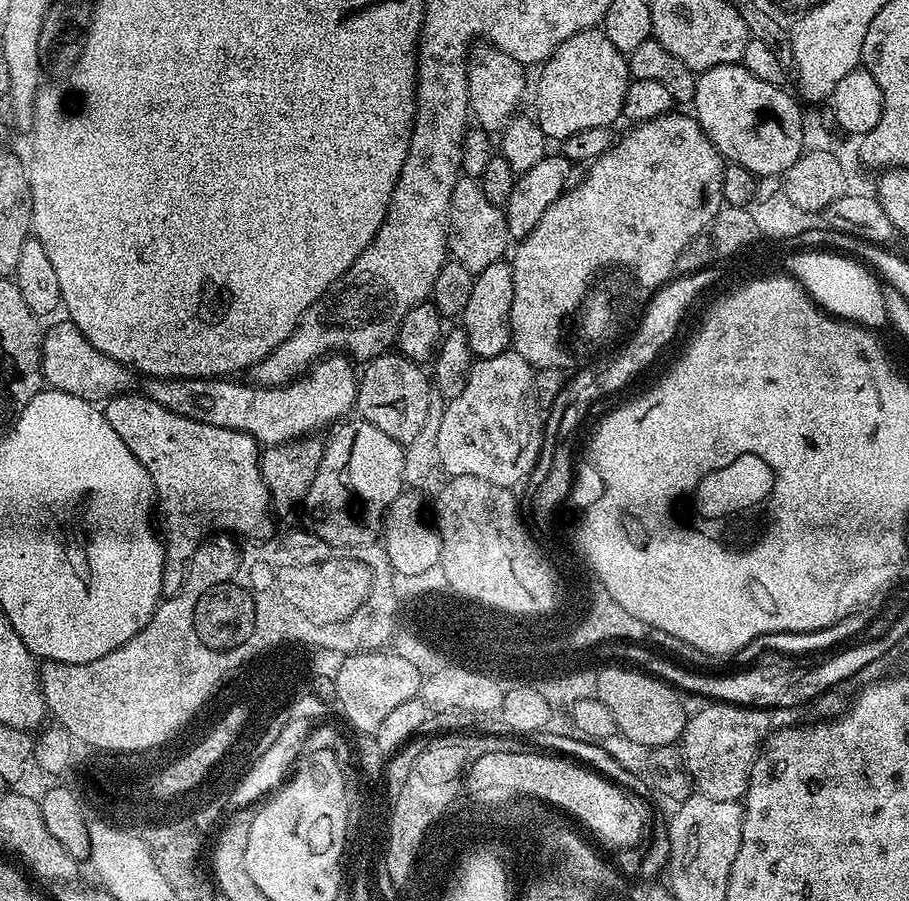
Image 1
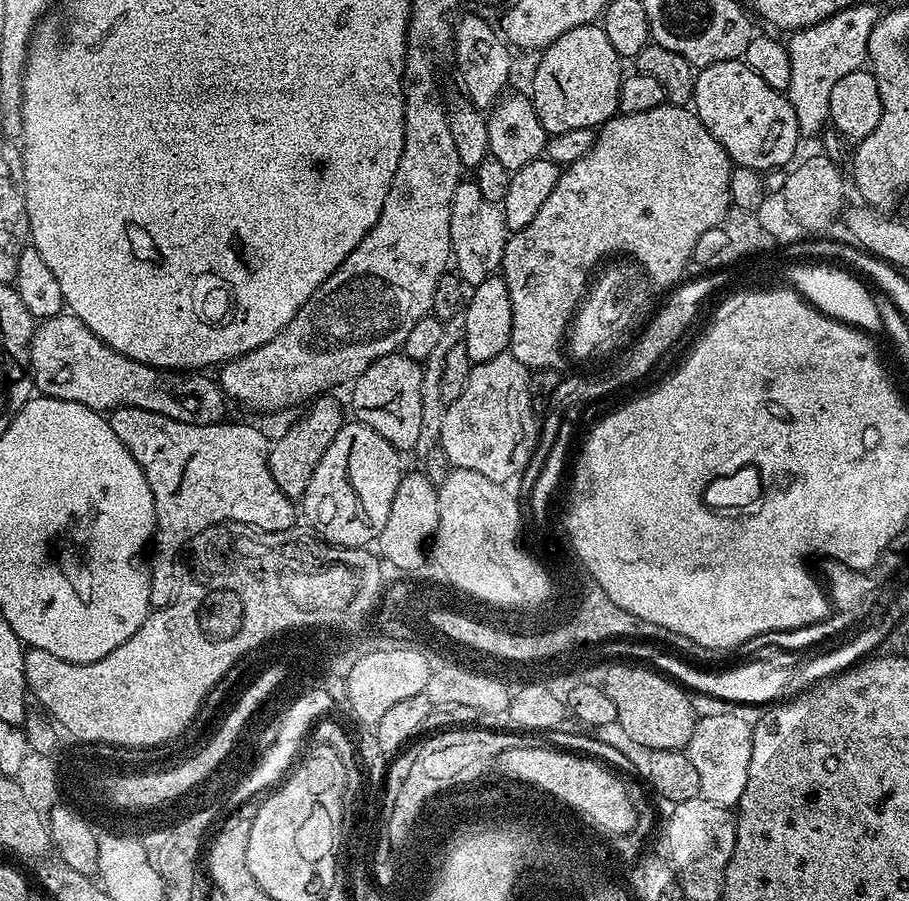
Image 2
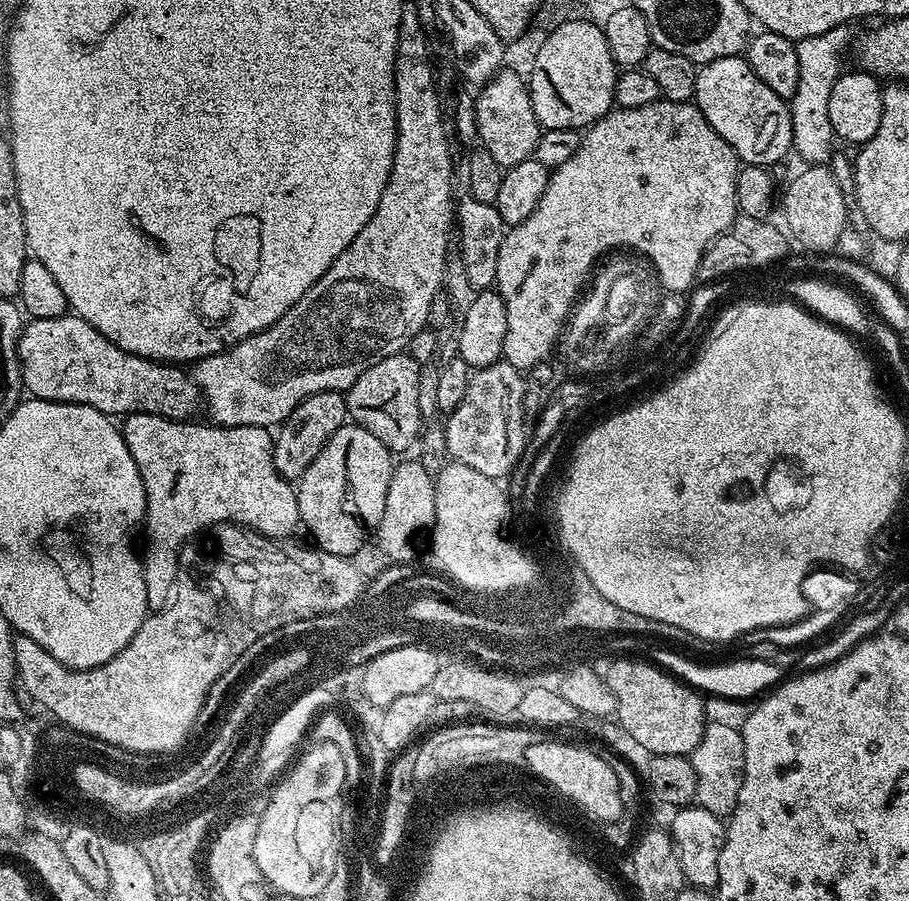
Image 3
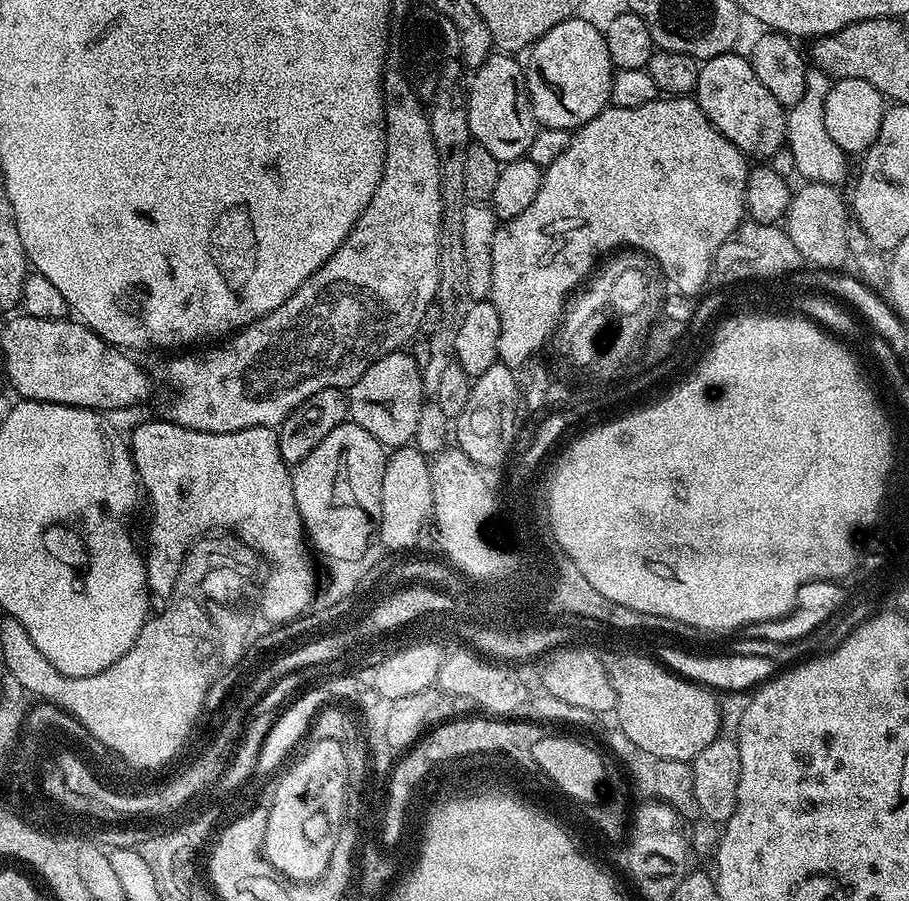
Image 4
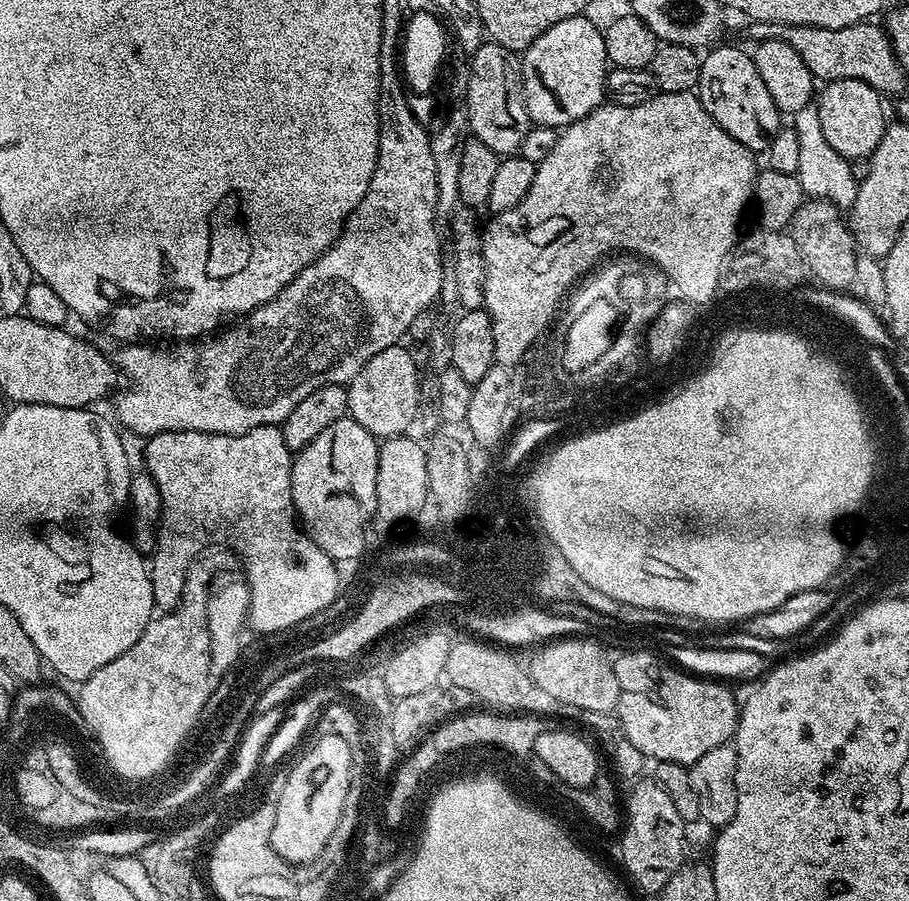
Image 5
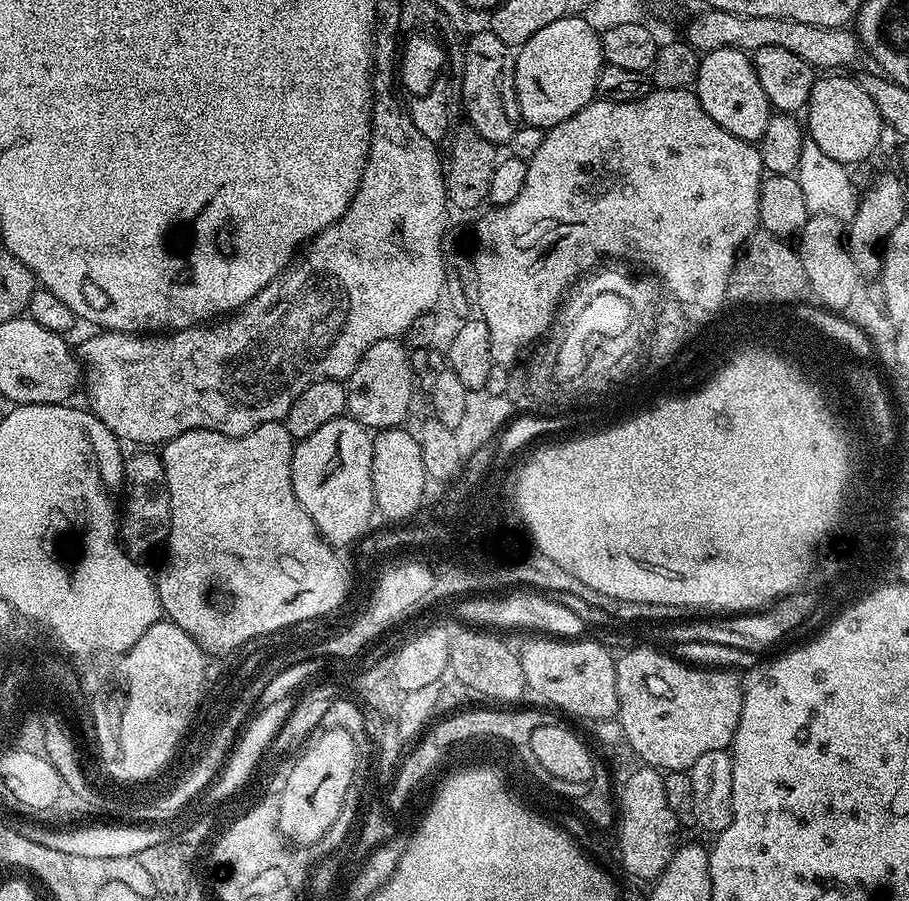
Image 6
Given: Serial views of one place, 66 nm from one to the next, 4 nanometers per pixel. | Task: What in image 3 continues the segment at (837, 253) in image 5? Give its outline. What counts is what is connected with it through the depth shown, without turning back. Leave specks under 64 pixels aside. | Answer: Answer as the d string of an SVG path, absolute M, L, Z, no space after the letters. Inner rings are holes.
M804 166L787 181L786 189L782 192L782 202L788 208L788 217L792 223L793 232L800 236L800 240L804 241L804 252L819 252L828 254L837 247L845 235L844 227L848 224L848 204L844 201L844 192L840 189L840 184L836 181L836 176L831 172L828 166Z

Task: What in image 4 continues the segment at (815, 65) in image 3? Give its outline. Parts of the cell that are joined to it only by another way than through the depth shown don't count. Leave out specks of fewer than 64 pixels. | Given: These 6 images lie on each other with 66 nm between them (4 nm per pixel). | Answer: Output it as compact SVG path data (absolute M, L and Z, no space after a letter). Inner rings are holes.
M809 67L806 74L806 94L786 112L786 147L794 154L795 175L813 184L843 185L848 176L849 157L830 138L826 130L826 94L830 94L833 81L821 68Z

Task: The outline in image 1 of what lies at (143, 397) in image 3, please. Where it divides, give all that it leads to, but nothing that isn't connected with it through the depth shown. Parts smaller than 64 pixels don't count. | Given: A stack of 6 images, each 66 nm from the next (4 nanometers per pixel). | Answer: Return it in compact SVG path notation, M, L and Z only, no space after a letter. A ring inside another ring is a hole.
M61 319L61 324L56 324L52 329L43 333L40 342L40 371L42 380L49 388L57 388L66 394L74 394L83 400L91 400L93 402L107 402L113 396L118 396L122 392L127 392L133 387L133 373L129 371L125 365L119 364L114 358L110 358L106 354L102 354L102 350L98 350L94 346L90 346L90 342L82 334L82 330L78 330L78 326L73 324L71 320ZM333 354L316 361L303 376L296 377L289 384L265 388L250 382L239 384L238 381L215 376L153 376L147 381L146 394L158 402L158 406L182 414L182 418L238 430L250 434L261 445L271 446L311 437L319 433L316 432L319 428L343 421L349 415L347 412L351 413L356 406L358 368L347 355Z

